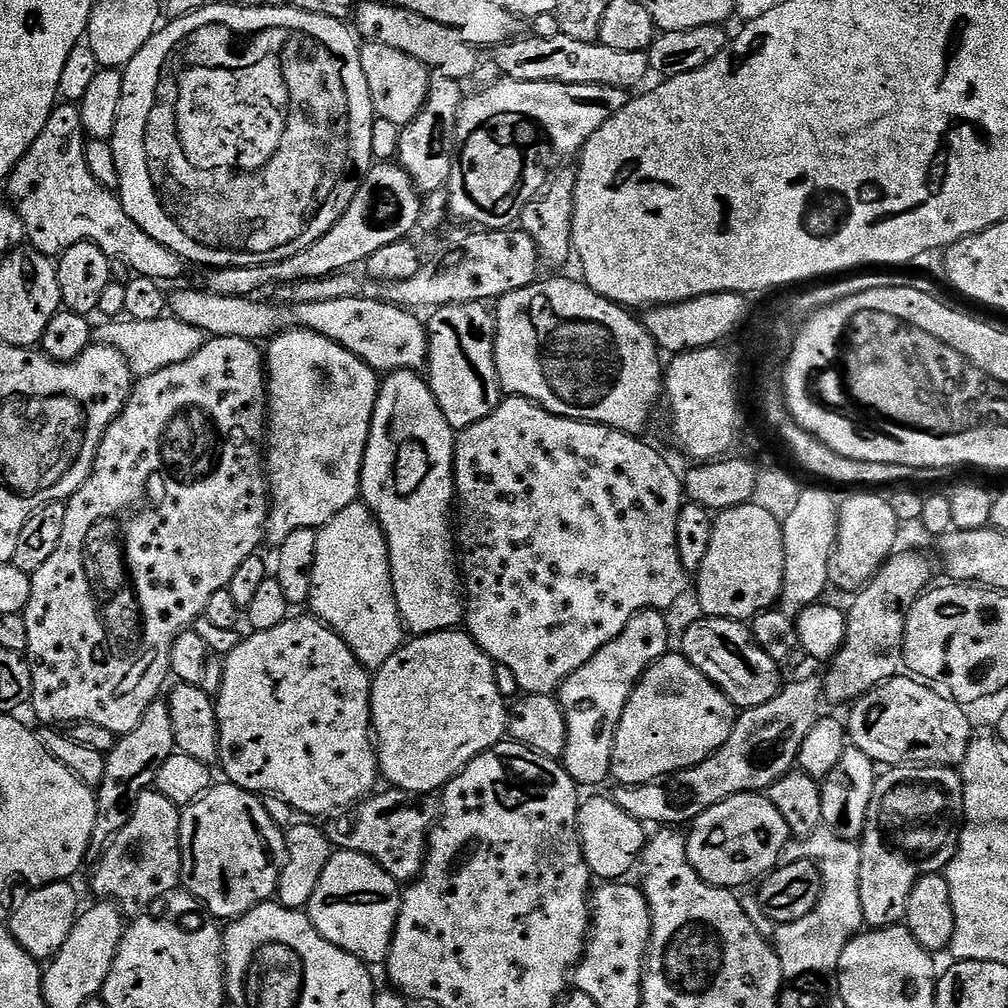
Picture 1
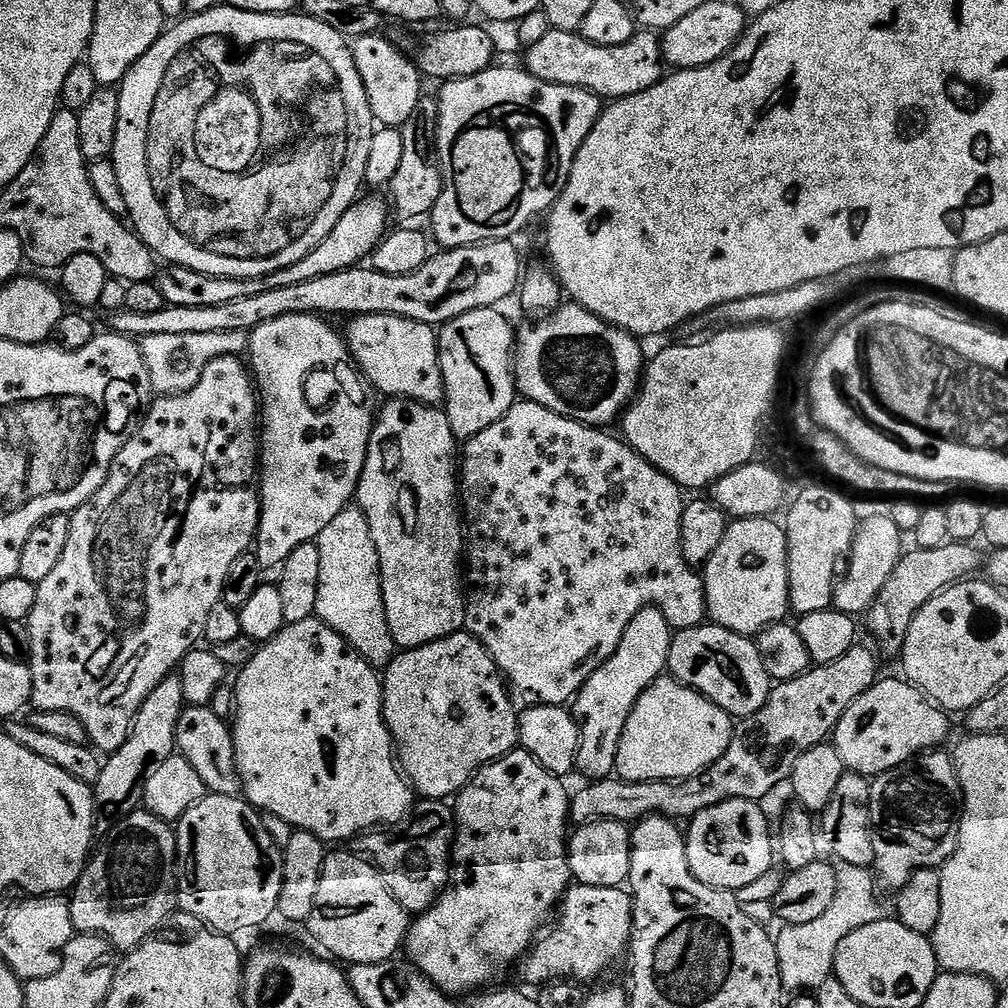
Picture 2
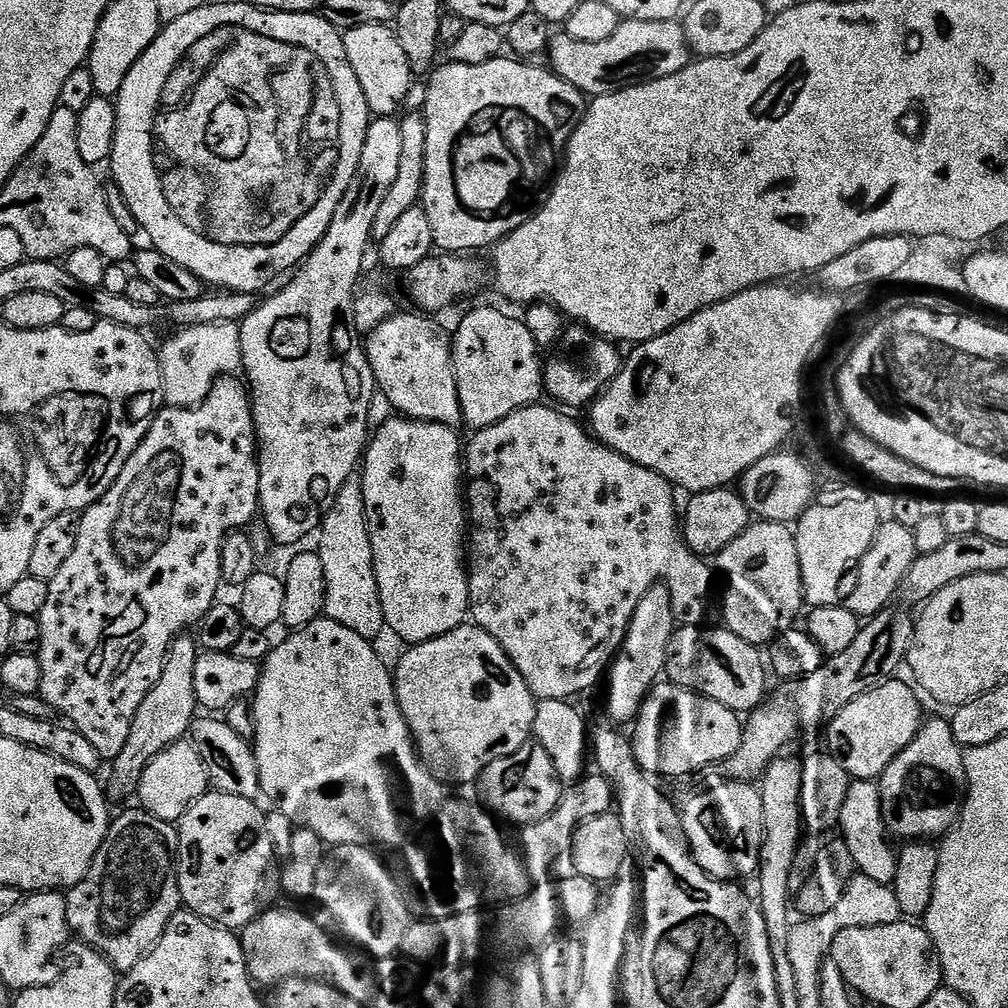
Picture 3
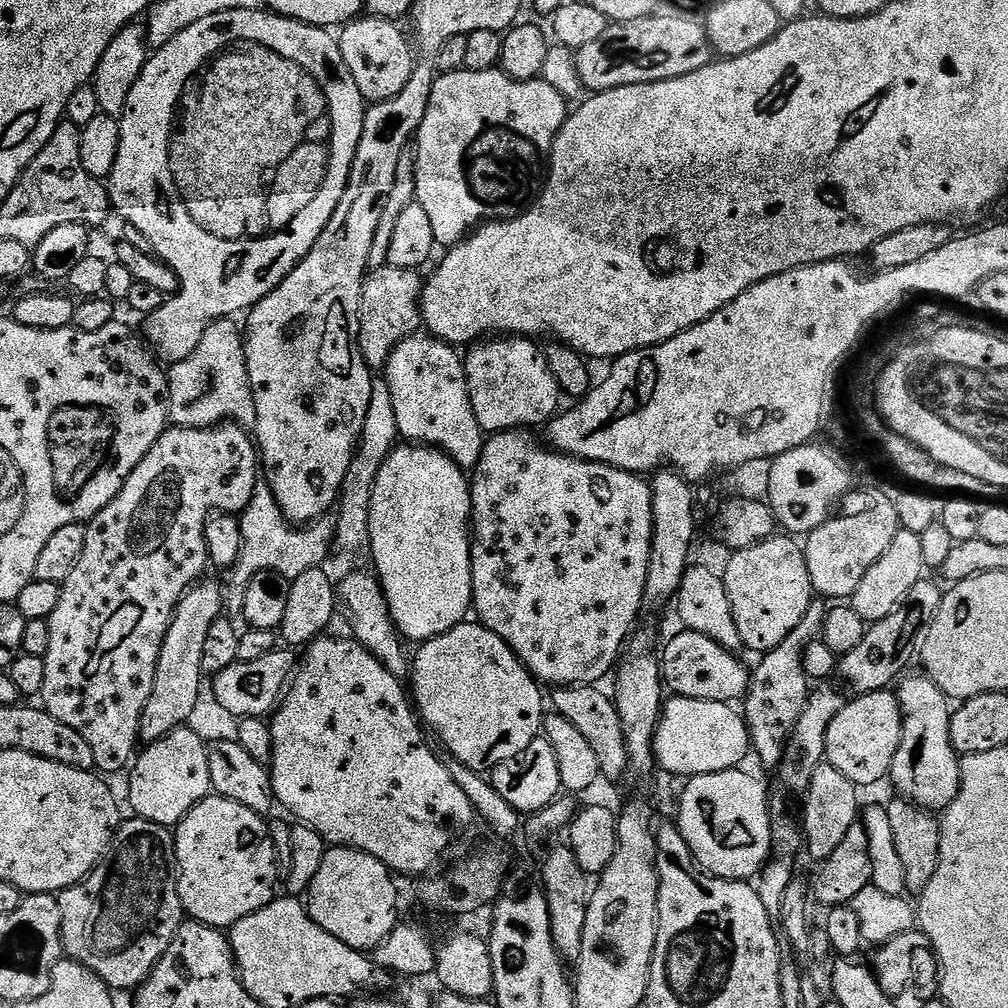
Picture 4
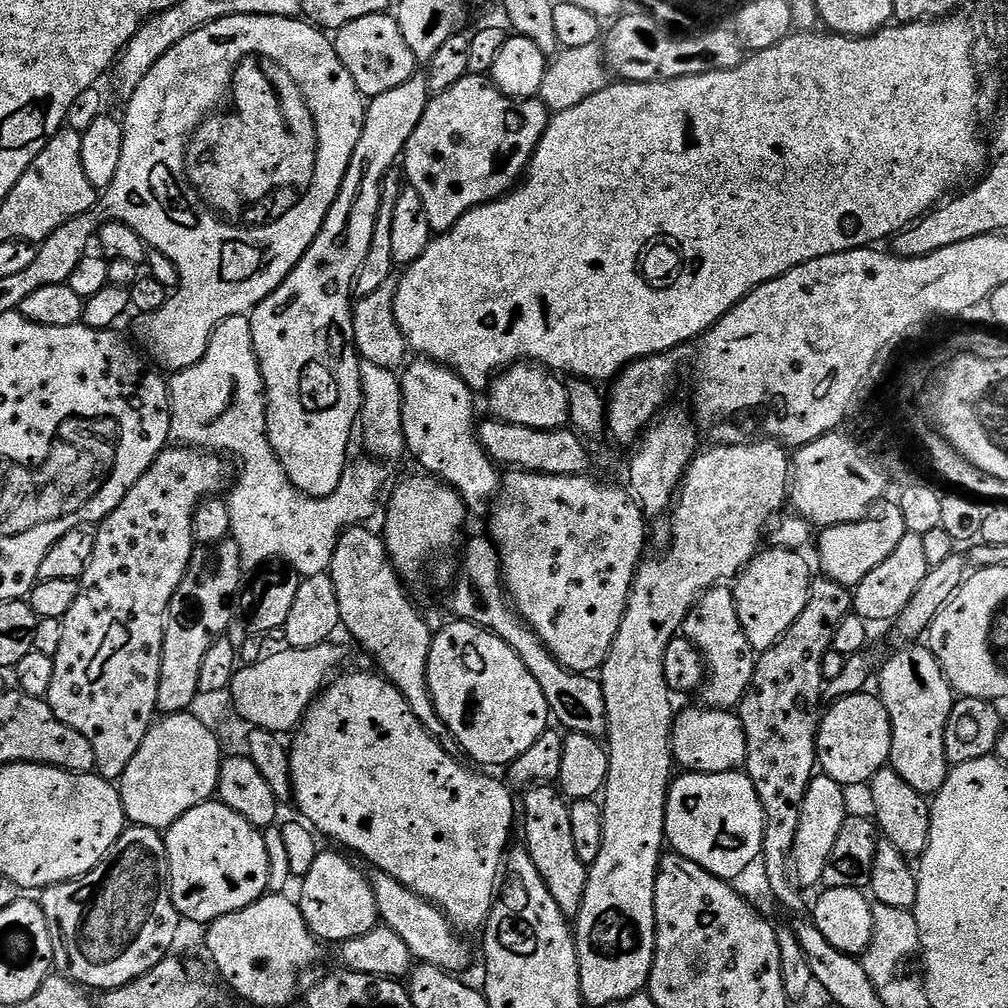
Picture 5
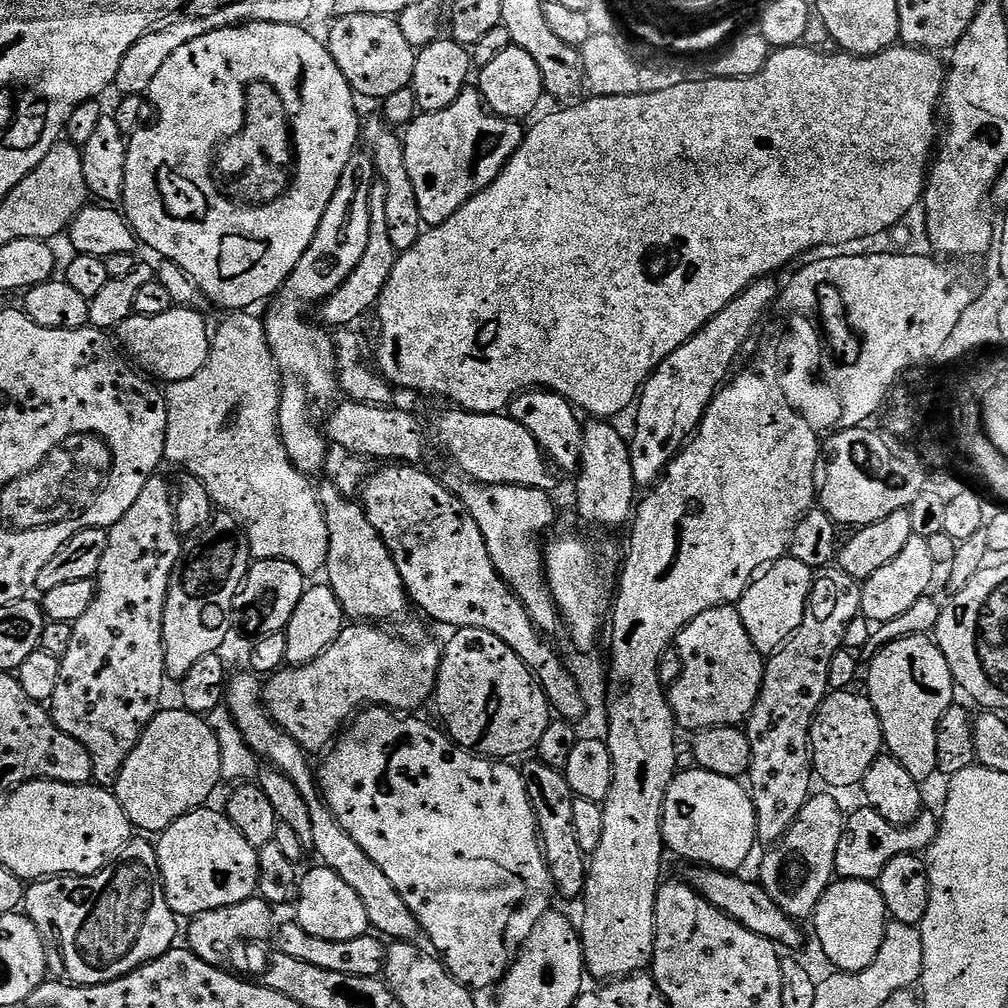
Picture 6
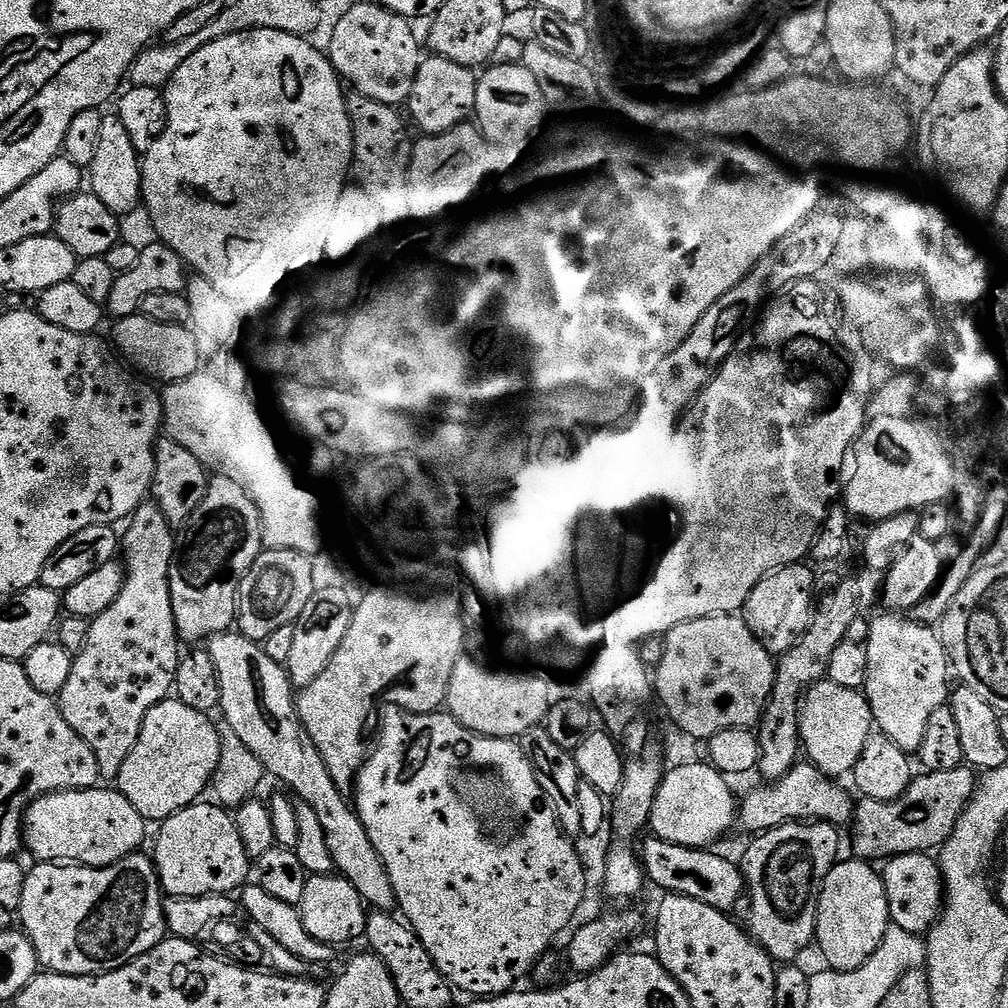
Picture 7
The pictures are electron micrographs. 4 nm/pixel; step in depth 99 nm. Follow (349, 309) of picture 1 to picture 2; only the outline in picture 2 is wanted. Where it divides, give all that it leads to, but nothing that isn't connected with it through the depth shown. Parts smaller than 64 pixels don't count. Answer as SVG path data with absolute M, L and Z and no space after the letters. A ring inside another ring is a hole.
M390 314L357 316L347 321L348 351L364 379L384 398L414 400L436 406L444 399L444 379L440 369L440 341L431 324L414 322Z

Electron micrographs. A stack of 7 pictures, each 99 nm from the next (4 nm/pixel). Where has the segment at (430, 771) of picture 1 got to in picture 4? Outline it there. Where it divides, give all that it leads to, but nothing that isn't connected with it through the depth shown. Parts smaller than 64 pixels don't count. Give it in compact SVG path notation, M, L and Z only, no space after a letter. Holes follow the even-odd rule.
M465 622L454 626L450 630L446 630L446 634L442 634L438 638L423 641L417 648L420 649L414 652L410 660L410 681L412 680L412 688L410 684L410 696L414 701L414 708L418 713L419 719L426 725L427 731L431 735L433 732L444 743L445 749L443 751L447 755L458 758L458 762L470 766L475 772L484 774L491 769L497 768L502 762L506 762L506 758L514 758L514 754L522 754L526 750L526 746L530 746L530 742L534 742L541 735L546 715L546 709L544 709L544 704L546 708L546 696L540 693L542 688L536 677L512 653L510 646L506 642L502 642L502 638L498 638L498 634L494 634L489 628L485 628L479 622Z

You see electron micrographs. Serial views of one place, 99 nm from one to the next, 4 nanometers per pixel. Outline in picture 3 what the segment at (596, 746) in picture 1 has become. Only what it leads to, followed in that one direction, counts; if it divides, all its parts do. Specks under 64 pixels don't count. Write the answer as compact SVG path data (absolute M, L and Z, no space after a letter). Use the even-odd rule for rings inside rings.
M657 582L638 602L628 623L628 633L624 635L619 652L616 653L607 673L608 697L604 704L613 725L631 725L640 714L640 707L654 685L661 679L666 662L666 646L678 625L672 612L670 590Z

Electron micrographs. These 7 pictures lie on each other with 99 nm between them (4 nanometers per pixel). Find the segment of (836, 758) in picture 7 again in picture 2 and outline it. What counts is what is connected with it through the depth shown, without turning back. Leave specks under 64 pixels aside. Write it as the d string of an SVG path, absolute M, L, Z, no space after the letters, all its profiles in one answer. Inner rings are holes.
M877 679L842 714L834 731L834 743L838 754L849 769L861 774L879 774L890 768L899 768L911 761L917 754L935 749L948 736L948 716L945 709L937 706L921 689L907 679Z

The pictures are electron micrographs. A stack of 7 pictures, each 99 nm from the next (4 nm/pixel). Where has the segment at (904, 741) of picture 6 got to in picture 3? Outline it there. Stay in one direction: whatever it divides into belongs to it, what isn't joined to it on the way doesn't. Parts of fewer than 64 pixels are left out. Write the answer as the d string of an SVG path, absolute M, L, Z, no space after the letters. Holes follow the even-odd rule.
M947 719L928 720L921 723L918 734L886 766L886 770L878 777L880 797L882 798L882 818L893 837L901 836L901 841L916 842L921 838L943 837L948 829L960 817L960 810L966 795L968 779L964 769L965 749L954 738L952 725Z

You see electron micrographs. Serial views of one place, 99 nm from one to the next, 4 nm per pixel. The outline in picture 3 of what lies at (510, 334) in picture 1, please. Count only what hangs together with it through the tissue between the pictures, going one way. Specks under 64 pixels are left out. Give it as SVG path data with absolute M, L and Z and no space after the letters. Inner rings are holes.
M573 327L573 332L563 337L564 356L547 357L544 364L544 391L557 400L557 405L568 408L580 408L591 405L592 401L608 387L622 367L622 352L613 341L597 339L593 333L583 327Z

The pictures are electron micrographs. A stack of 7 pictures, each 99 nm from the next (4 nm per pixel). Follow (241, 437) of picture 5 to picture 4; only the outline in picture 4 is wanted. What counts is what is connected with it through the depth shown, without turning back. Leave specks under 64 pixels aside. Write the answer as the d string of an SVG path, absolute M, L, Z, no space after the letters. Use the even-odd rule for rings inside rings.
M232 318L215 320L202 334L202 340L192 354L182 362L171 365L167 369L168 377L168 415L171 423L177 428L211 428L232 421L240 426L252 426L256 422L254 398L250 378L246 370L246 354L244 353L245 333ZM260 482L256 485L254 498L250 498L250 506L246 506L239 513L240 529L242 530L242 550L240 557L236 559L231 569L232 584L236 590L242 590L259 572L280 572L290 581L298 579L306 570L314 570L321 567L328 556L328 551L334 548L334 524L331 519L321 518L307 526L296 526L289 524L288 519L282 514L274 494L268 489L267 483Z

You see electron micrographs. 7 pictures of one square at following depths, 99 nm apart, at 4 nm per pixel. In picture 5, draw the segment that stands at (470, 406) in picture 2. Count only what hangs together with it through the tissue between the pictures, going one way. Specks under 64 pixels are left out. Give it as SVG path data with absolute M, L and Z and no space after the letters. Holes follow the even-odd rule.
M521 362L505 368L487 389L488 408L503 424L517 424L527 428L546 430L563 428L569 423L568 385L557 373L531 362Z

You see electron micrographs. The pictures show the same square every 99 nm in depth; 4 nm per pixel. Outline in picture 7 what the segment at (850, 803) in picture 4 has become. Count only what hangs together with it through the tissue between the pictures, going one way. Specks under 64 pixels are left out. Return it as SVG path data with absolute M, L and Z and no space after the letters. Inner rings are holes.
M793 822L784 825L783 828L775 829L771 832L763 833L759 837L757 844L752 844L748 848L748 857L742 860L742 871L744 873L744 883L747 888L746 908L748 904L748 924L746 923L746 932L769 956L776 962L796 962L800 955L807 950L808 947L813 947L816 938L816 919L818 918L818 902L822 894L822 886L826 882L826 878L830 874L830 870L838 863L840 852L840 836L835 827L827 822Z

